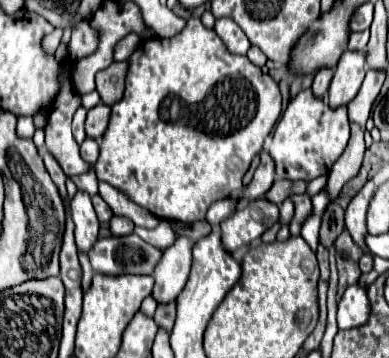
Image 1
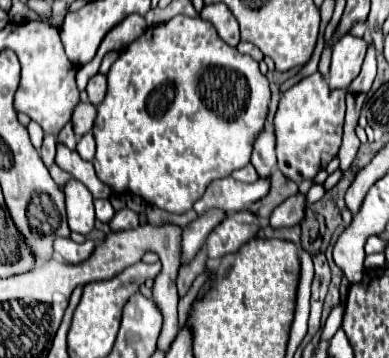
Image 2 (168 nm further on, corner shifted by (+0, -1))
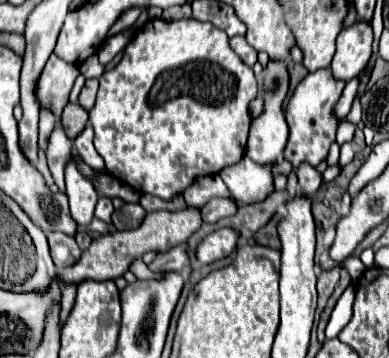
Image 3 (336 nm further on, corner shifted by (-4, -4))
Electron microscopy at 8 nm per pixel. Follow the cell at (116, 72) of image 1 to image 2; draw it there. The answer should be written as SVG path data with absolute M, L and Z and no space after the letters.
M96 73L96 75L88 81L86 93L88 93L88 101L90 101L92 105L100 105L100 101L104 99L104 93L106 93L106 77L104 77L102 73Z

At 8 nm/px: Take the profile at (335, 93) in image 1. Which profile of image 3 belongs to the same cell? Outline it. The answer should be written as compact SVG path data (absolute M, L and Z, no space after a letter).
M362 20L344 28L336 38L336 54L332 60L332 74L336 80L348 82L366 68L372 54L372 28Z

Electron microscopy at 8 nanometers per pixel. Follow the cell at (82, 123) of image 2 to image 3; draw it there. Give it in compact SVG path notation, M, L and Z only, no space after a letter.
M68 104L62 114L62 126L70 140L74 140L82 128L88 124L88 110L84 110L80 104Z

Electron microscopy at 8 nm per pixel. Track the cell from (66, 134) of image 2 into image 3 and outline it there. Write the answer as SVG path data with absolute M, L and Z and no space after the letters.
M56 126L48 140L48 166L60 190L64 190L64 168L72 156L72 140L66 136L62 126Z

